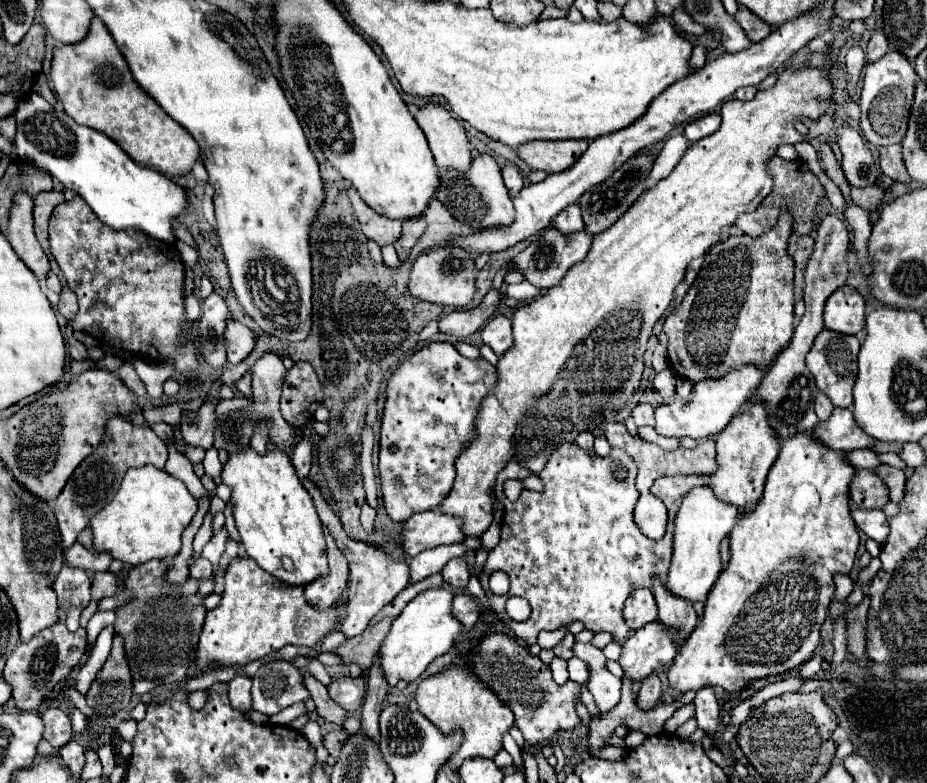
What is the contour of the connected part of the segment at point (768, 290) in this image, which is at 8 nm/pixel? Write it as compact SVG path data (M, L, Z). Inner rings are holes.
M783 214L779 222L763 236L729 236L705 254L701 272L697 274L681 304L665 318L663 326L663 332L669 338L669 364L679 376L691 382L699 382L707 378L721 378L727 368L739 368L743 364L759 364L761 368L767 368L777 356L777 352L787 346L793 336L795 262L787 252L791 234L793 216Z

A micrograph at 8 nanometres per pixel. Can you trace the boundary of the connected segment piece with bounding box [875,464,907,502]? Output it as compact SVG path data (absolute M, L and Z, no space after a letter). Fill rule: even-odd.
M881 464L879 468L875 468L875 474L883 478L883 482L887 484L889 488L889 498L893 502L901 502L903 496L905 496L905 472L901 468L893 468L893 466L887 466L887 464Z

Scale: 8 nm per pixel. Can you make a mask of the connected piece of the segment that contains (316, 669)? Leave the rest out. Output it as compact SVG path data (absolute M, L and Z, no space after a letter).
M311 658L309 660L309 664L307 664L307 670L319 680L319 682L323 682L325 686L329 686L331 684L331 676L327 674L327 670L325 670L325 666L317 660L317 658Z

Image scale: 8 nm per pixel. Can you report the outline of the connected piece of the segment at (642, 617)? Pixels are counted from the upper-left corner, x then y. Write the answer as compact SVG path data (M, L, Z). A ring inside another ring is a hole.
M637 588L635 592L631 592L625 602L623 616L631 630L639 630L647 622L653 622L657 618L657 604L653 592L649 588Z

